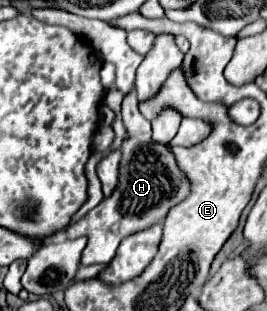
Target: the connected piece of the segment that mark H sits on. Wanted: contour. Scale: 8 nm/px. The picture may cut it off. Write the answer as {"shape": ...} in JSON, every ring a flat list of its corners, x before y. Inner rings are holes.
{"shape":[[136,91,124,97,122,101,122,123,126,129,126,139,122,141,122,157,120,157,120,175,116,191,106,197,100,205,88,211,78,223,66,229,66,237,76,239,86,235,88,245,82,251,82,265,108,265,116,249,120,247,122,239,144,231,156,223,164,223,170,207,180,203,190,195,190,183,184,171,180,171,176,157,168,149,168,145,156,143,152,139,150,121,144,119,138,111,138,97]]}

